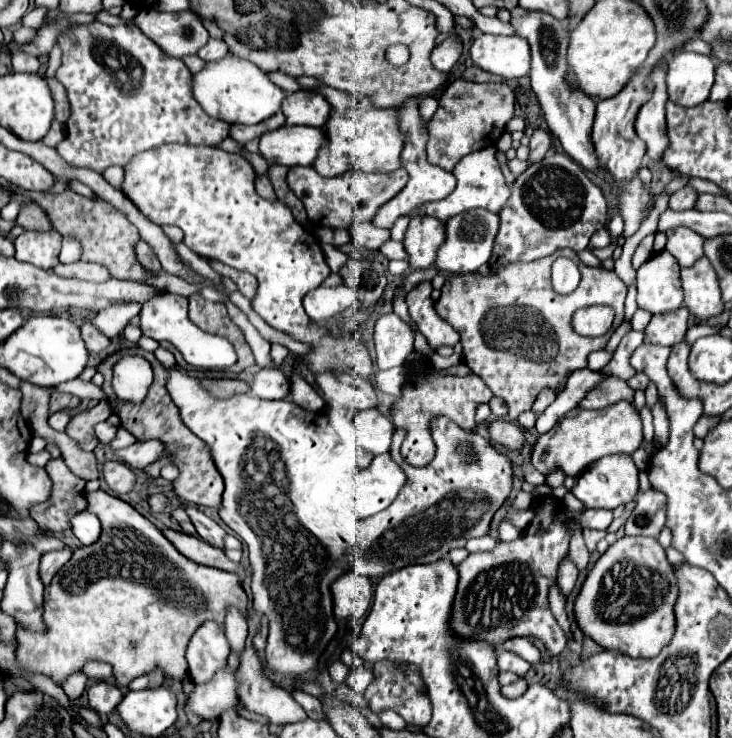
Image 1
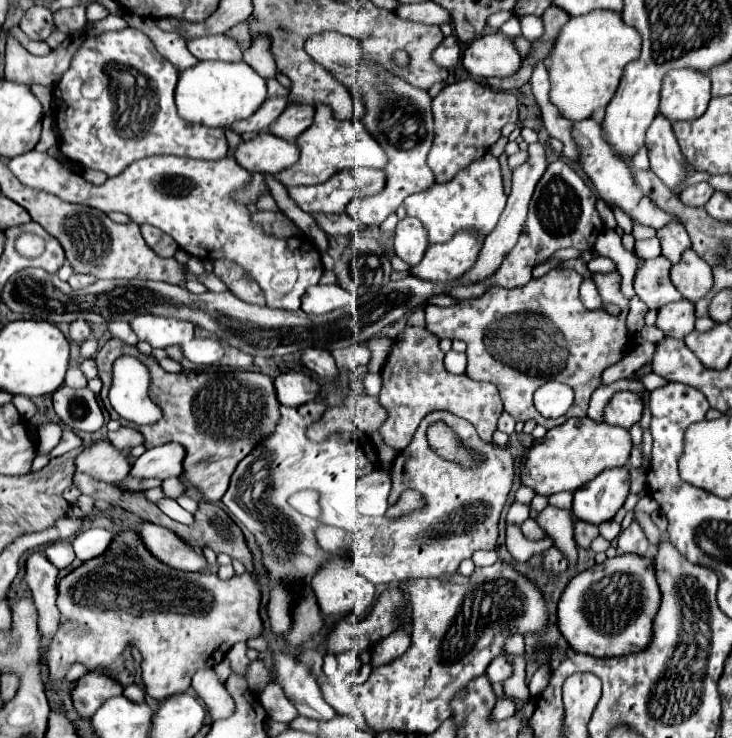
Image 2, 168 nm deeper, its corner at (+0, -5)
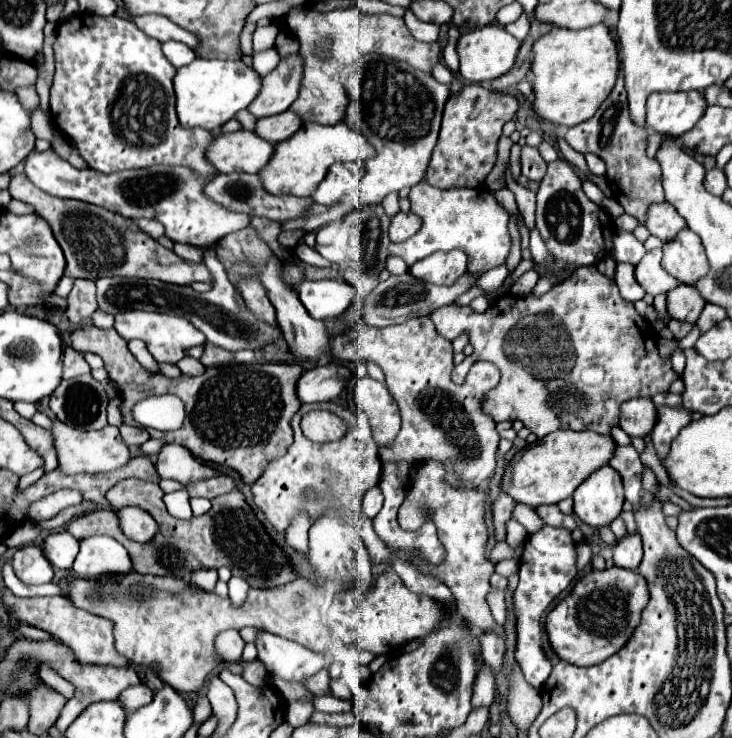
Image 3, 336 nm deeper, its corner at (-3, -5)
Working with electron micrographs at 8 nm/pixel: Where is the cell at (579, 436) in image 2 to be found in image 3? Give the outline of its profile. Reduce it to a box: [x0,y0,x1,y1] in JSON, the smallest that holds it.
[506,429,616,509]

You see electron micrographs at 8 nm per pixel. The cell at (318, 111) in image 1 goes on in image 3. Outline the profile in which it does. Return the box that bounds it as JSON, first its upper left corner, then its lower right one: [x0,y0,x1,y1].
[254,111,302,145]

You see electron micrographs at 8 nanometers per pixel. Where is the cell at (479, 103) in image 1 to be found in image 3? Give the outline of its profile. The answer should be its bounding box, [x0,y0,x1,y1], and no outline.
[426,85,518,189]

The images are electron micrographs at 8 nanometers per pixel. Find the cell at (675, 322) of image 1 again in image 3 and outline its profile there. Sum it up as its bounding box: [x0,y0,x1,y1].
[668,283,706,323]

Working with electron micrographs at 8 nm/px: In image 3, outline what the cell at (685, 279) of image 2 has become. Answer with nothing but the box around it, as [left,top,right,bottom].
[662,229,708,285]

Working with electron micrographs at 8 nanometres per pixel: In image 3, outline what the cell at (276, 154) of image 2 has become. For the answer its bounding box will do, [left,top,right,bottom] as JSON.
[206,131,274,173]

